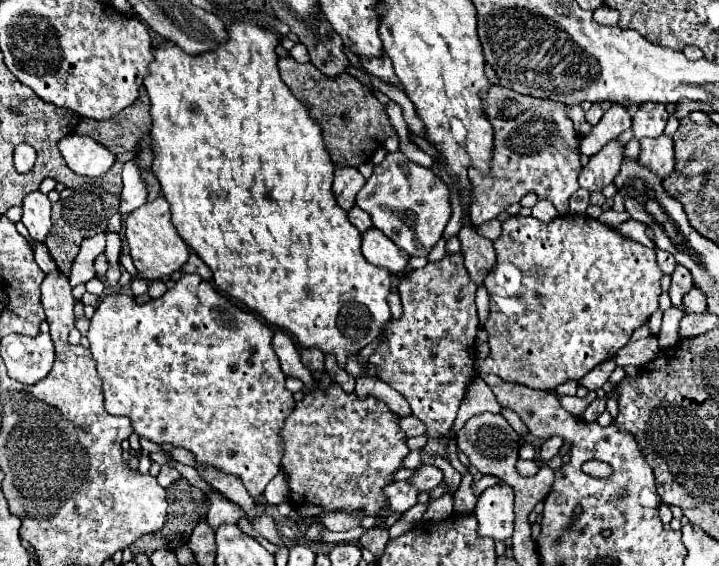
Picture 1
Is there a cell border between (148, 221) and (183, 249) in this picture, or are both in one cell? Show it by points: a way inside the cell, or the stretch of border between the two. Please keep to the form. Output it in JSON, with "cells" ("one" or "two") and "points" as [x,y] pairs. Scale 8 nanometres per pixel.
{"cells":"one","points":[[166,232]]}

